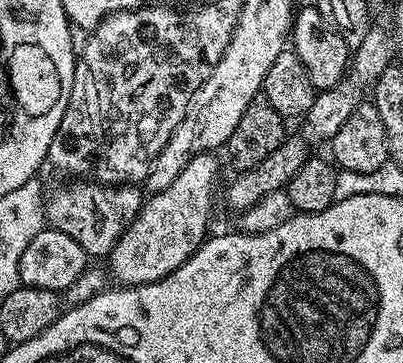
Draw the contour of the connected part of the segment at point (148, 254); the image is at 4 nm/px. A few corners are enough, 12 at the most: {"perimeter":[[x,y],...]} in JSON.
{"perimeter":[[193,156],[144,201],[105,266],[120,287],[169,276],[208,237],[219,178]]}

